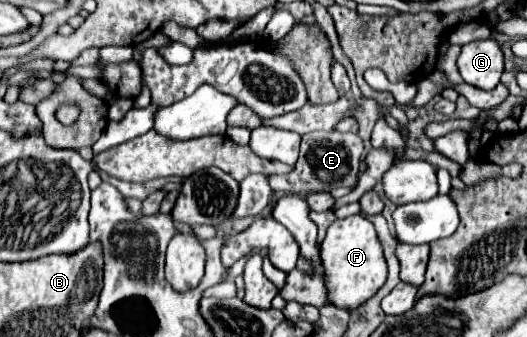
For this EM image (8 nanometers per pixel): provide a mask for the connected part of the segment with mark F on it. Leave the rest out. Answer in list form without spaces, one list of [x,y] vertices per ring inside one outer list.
[[[362,214],[336,220],[320,246],[320,262],[324,270],[324,284],[328,292],[328,302],[342,310],[360,308],[370,296],[374,296],[386,282],[388,270],[382,256],[382,246],[376,238],[374,224]]]

